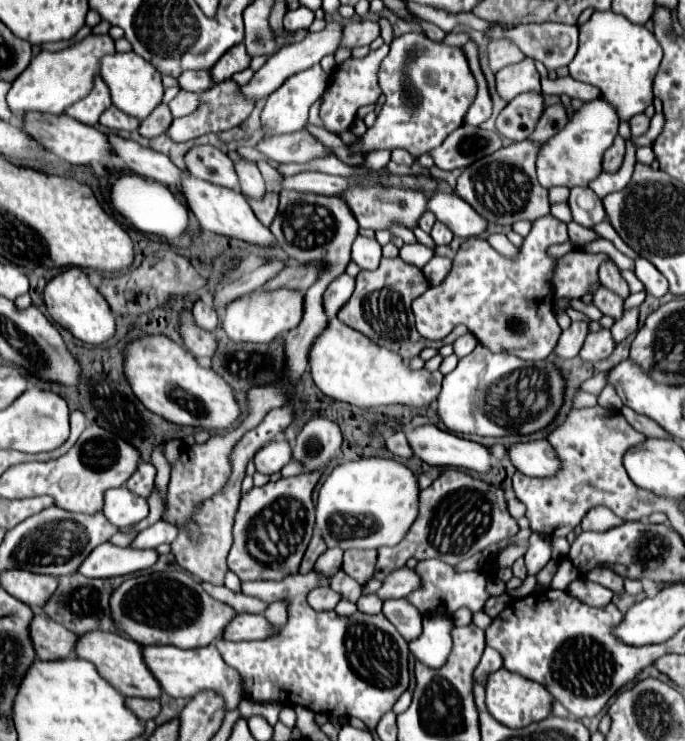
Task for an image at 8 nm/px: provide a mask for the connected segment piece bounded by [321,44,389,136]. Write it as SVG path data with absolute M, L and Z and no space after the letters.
M383 44L379 50L369 52L365 58L359 58L359 60L349 58L339 68L335 68L335 72L351 72L351 76L341 74L339 78L335 78L327 86L327 92L325 92L323 104L321 104L321 120L323 120L325 130L329 130L331 134L337 134L337 136L341 132L351 130L355 116L357 116L357 110L365 104L377 102L377 98L381 96L381 86L377 84L377 68L379 68L381 60L387 56L387 52L389 52L389 46Z

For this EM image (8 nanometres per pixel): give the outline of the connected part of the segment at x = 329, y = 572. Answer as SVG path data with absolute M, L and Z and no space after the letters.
M329 548L329 550L317 560L313 572L317 572L317 574L323 576L323 578L329 578L329 576L333 576L335 572L341 570L341 562L343 562L343 552L341 552L339 548L333 548L333 550Z

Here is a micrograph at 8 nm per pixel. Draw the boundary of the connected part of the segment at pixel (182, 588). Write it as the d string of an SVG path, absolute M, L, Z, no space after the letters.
M173 570L125 580L111 596L111 614L117 628L141 646L173 644L177 648L203 648L221 640L221 632L225 632L237 612L213 600L191 574Z

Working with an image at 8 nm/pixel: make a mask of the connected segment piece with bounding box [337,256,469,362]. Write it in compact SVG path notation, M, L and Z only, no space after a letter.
M399 256L397 258L383 258L377 270L361 270L355 280L357 280L357 288L355 288L353 296L349 298L349 302L339 310L337 318L343 324L351 326L353 330L359 330L361 334L369 336L375 344L385 346L385 348L401 354L405 362L419 356L419 352L425 346L441 348L443 344L453 344L457 336L469 332L463 324L459 324L443 340L433 342L433 340L427 340L427 338L419 336L419 332L415 328L413 312L411 312L411 302L429 288L429 282L423 276L421 268L403 262Z

